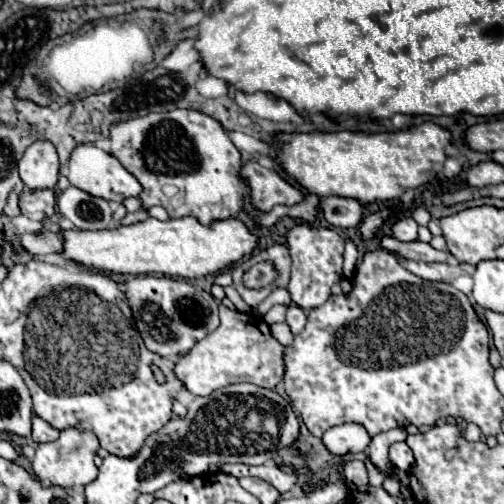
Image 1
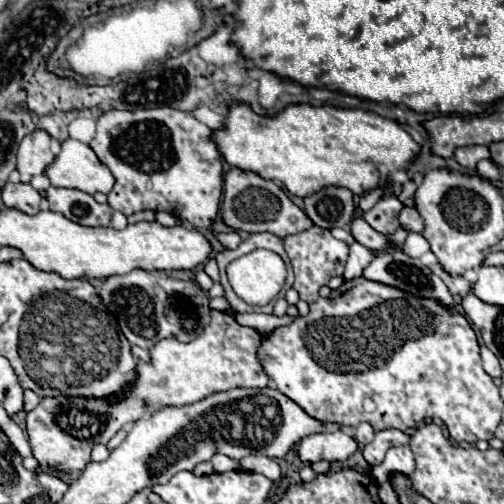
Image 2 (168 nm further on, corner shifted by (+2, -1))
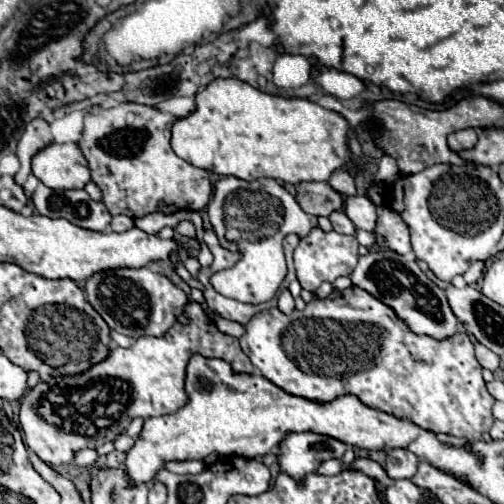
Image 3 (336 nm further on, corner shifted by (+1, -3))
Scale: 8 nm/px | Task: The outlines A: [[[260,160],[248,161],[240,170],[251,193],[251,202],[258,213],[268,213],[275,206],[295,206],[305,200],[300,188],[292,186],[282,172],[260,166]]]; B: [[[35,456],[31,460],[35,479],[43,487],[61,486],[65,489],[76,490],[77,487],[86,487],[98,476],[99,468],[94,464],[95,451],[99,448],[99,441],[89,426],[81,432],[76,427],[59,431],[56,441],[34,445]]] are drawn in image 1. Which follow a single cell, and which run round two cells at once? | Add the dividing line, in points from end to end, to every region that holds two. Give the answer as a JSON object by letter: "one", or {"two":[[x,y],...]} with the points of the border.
{"A":"one","B":"one"}

